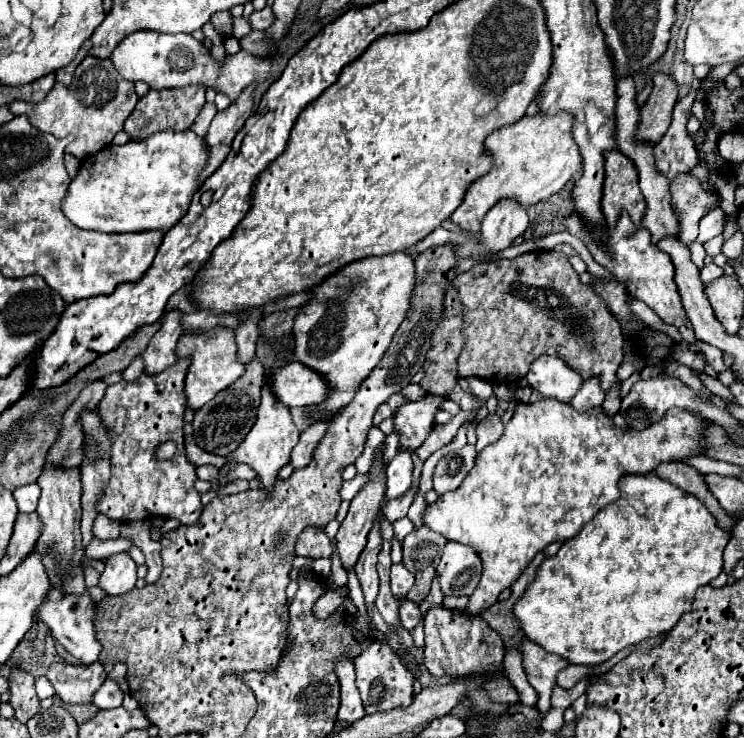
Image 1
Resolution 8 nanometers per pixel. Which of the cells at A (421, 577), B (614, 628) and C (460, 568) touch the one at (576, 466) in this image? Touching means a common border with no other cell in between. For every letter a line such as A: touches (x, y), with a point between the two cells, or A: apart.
A: touches (436, 531)
B: touches (610, 502)
C: touches (478, 557)

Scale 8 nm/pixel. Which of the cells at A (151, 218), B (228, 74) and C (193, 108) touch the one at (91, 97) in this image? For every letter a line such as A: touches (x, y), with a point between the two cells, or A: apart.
A: touches (96, 153)
B: touches (118, 71)
C: touches (130, 114)

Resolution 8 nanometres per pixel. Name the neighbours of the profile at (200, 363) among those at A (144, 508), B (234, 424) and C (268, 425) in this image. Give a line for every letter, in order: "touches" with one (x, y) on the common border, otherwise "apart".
A: touches (185, 377)
B: touches (223, 389)
C: apart

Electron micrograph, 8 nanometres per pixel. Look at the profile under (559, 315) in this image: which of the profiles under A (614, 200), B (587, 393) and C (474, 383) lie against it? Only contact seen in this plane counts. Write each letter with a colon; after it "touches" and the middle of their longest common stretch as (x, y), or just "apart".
A: apart
B: touches (599, 381)
C: touches (480, 377)

